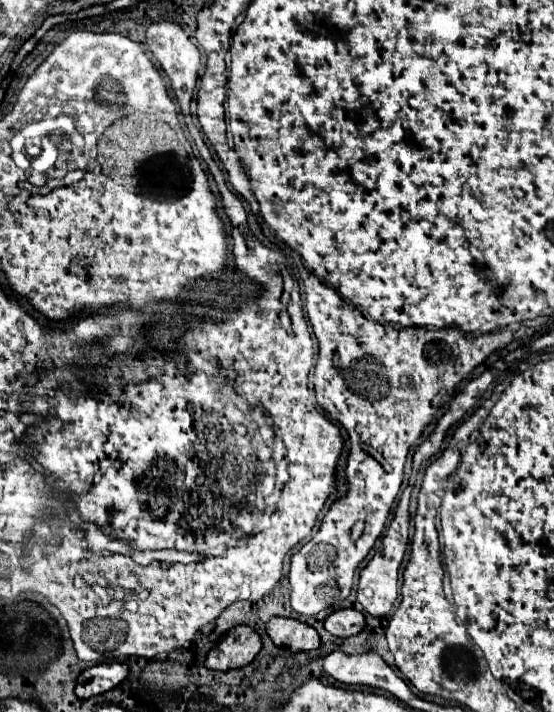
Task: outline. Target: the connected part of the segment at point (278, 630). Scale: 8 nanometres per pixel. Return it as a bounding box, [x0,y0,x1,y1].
[266,617,320,651]

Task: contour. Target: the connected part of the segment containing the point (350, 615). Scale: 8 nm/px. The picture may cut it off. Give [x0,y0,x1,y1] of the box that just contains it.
[324,609,366,637]

